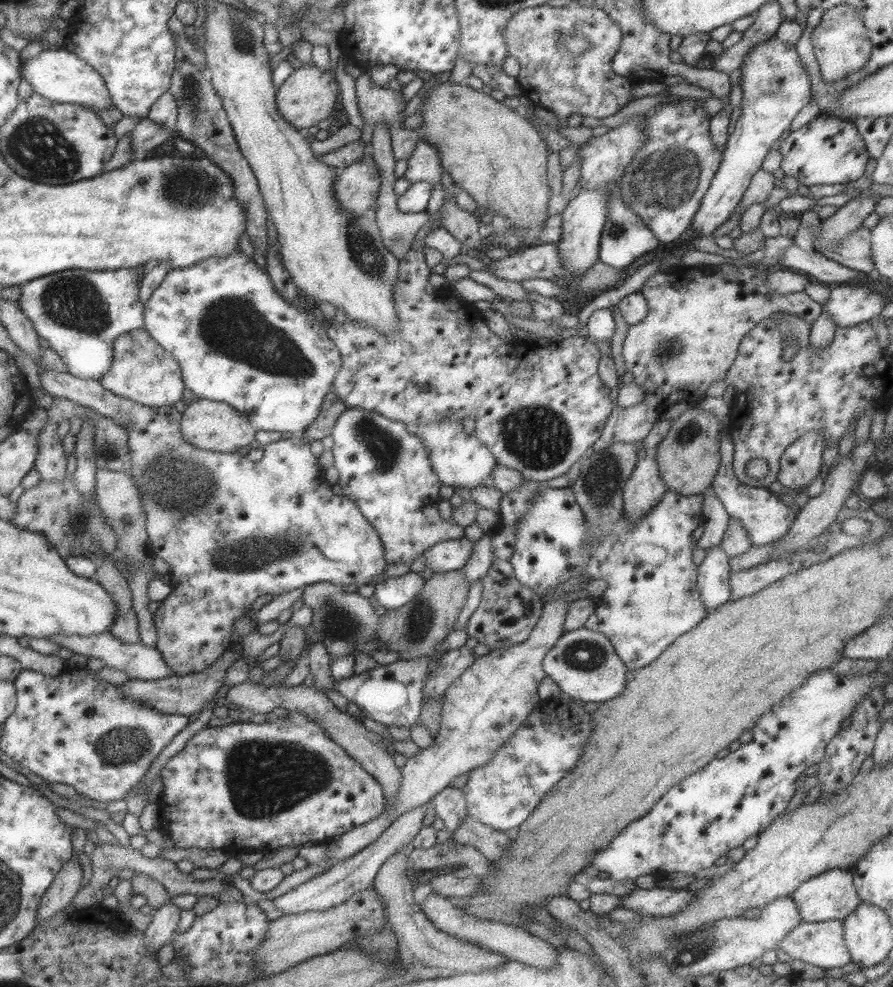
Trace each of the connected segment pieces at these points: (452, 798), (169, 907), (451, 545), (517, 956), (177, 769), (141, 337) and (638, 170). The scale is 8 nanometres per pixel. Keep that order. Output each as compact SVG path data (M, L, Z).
M447 786L433 798L433 810L437 818L443 821L444 828L451 833L462 826L467 819L467 804L461 788Z
M168 900L151 914L151 921L142 932L143 943L147 947L147 952L157 952L163 944L173 938L179 923L180 908Z
M466 537L459 539L447 539L431 546L421 554L425 558L425 566L432 569L434 573L445 573L448 571L461 570L466 561L471 557L471 550L473 550L473 543Z
M433 892L425 896L423 902L419 904L419 909L435 925L435 928L445 932L445 934L458 937L479 947L485 946L485 948L489 948L489 951L504 954L508 960L517 960L521 964L527 964L531 968L541 968L541 970L551 968L555 964L553 946L531 934L529 929L521 929L521 927L471 916L463 911L459 905L454 905L452 899Z
M288 712L284 718L274 717L271 721L266 720L262 724L243 721L219 727L205 726L193 734L187 744L161 766L159 775L163 786L157 801L159 828L166 832L175 848L195 847L201 848L201 850L224 850L230 855L236 856L239 852L248 850L265 854L283 847L299 848L303 845L317 843L325 838L333 837L335 839L353 827L377 818L385 809L381 785L368 772L365 772L361 768L361 764L355 762L339 744L335 744L335 741L323 732L323 728L317 726L303 713L297 712Z
M135 328L119 334L113 340L111 367L98 381L102 388L115 396L122 396L148 407L172 405L180 400L181 392L185 390L179 368L177 360L160 347L145 329Z
M683 99L679 104L667 102L654 107L644 118L644 144L631 158L619 177L619 192L623 202L642 219L642 222L662 244L675 242L687 228L699 208L700 200L705 194L722 160L722 150L718 150L709 137L710 116L706 114L696 100Z

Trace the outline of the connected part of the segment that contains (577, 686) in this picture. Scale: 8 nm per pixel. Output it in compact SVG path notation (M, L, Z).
M587 628L565 631L555 642L541 662L546 676L559 687L560 693L583 703L603 703L612 700L625 689L626 665L623 665L611 641L599 632Z

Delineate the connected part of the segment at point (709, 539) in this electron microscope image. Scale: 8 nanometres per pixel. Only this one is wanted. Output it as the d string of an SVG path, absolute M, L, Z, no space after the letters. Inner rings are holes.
M711 486L704 491L701 511L704 517L702 534L695 541L695 545L706 550L720 543L729 520L724 506L717 500Z

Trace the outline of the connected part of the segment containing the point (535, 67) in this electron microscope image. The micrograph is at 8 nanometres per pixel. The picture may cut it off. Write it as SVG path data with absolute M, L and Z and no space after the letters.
M575 3L566 7L551 7L545 4L521 8L511 14L502 33L507 56L516 59L519 64L519 72L515 78L522 95L536 106L549 110L561 127L566 127L567 118L572 114L601 120L617 114L634 99L629 91L632 80L615 74L611 68L613 55L621 44L622 32L601 8L584 7Z

